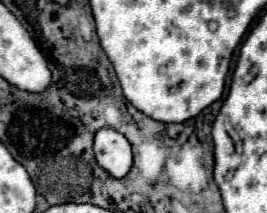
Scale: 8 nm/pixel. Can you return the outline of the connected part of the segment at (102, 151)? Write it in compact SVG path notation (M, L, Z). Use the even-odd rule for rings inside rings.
M101 128L95 134L93 150L97 164L105 168L113 178L123 178L131 170L131 144L121 132L113 128Z

